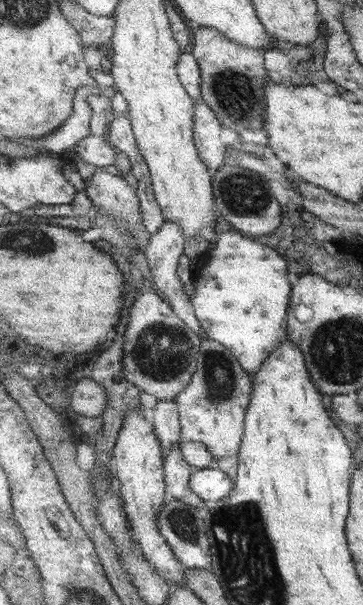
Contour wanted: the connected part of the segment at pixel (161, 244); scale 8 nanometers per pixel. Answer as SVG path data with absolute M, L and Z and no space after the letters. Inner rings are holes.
M166 219L162 228L151 236L149 245L144 249L144 252L149 260L149 271L151 271L151 275L153 275L153 281L158 285L163 295L167 297L172 308L178 312L178 315L187 322L187 325L189 325L191 329L194 329L199 335L201 333L206 334L204 327L196 316L195 308L190 300L191 296L185 294L183 283L181 283L181 279L177 277L179 259L181 259L181 255L185 255L185 245L187 245L185 237L184 229L178 223Z

